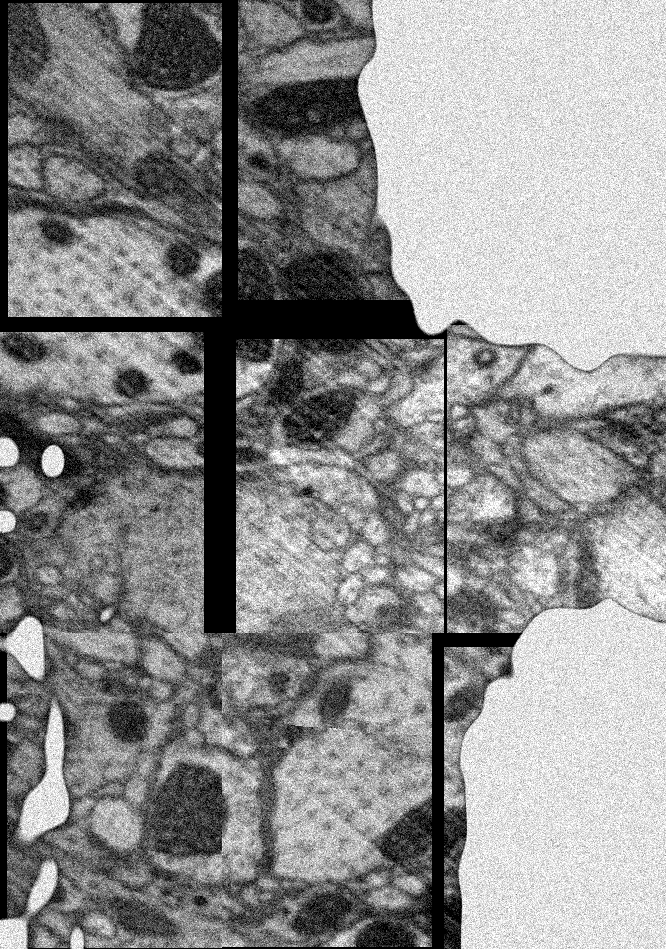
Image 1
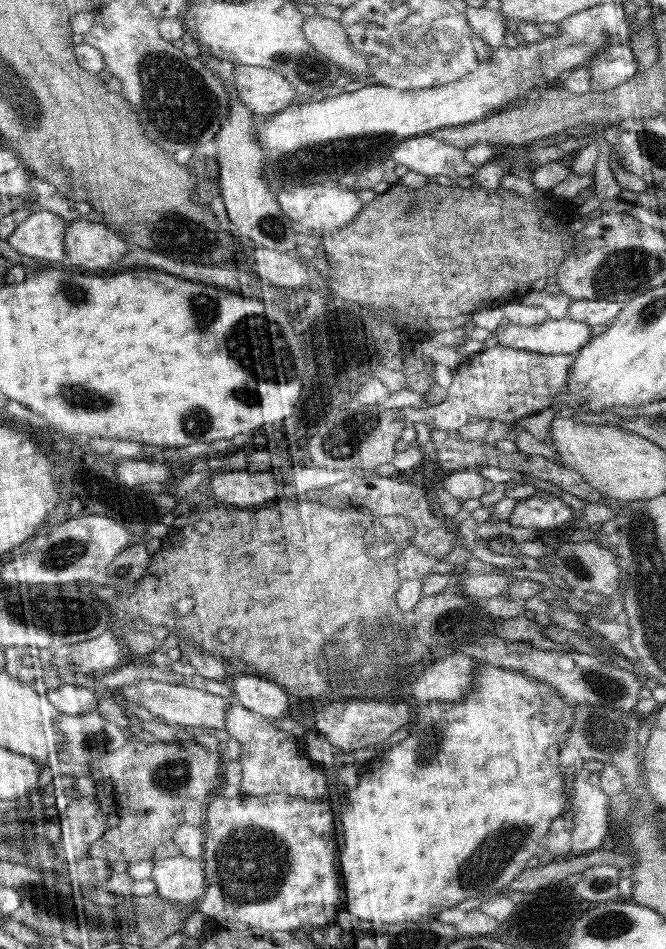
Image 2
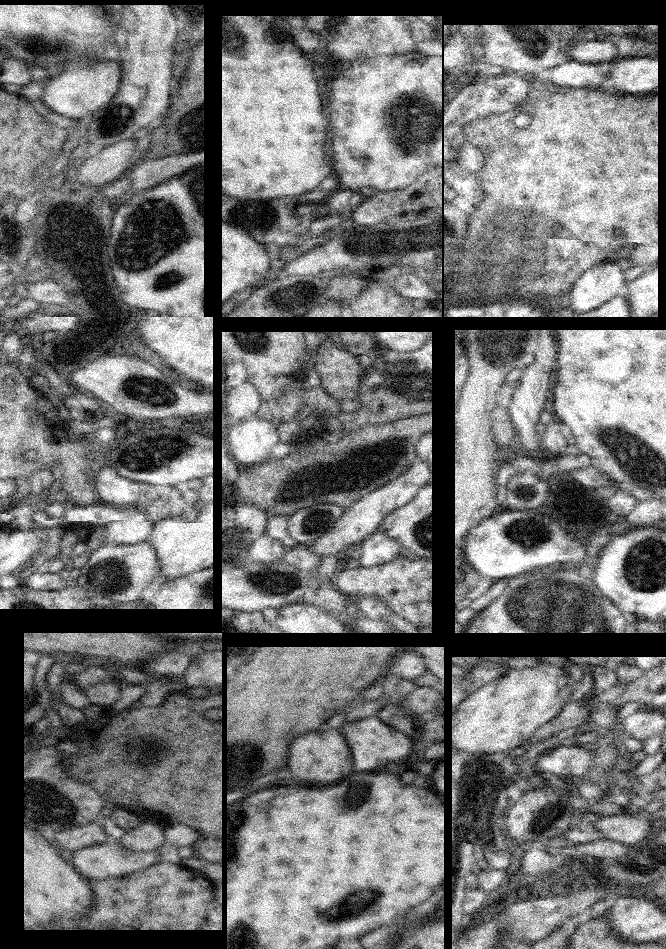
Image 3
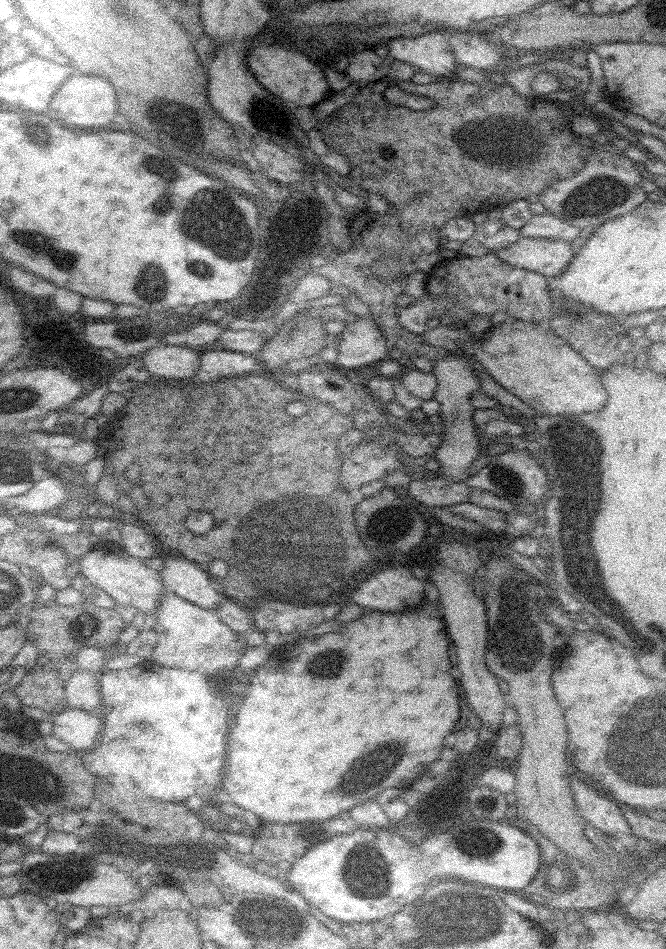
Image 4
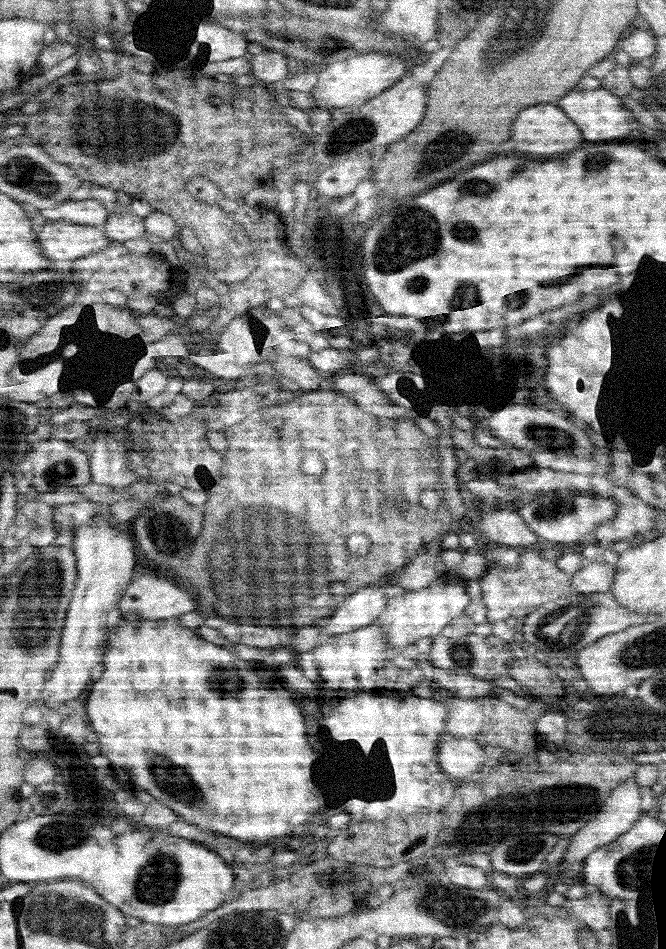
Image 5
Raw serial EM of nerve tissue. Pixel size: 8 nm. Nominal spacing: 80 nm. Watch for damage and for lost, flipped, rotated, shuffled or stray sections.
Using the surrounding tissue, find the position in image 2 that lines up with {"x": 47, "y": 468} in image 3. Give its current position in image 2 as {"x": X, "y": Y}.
{"x": 173, "y": 620}

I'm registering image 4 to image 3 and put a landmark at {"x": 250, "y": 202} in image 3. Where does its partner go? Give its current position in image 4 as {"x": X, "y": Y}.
{"x": 306, "y": 821}

